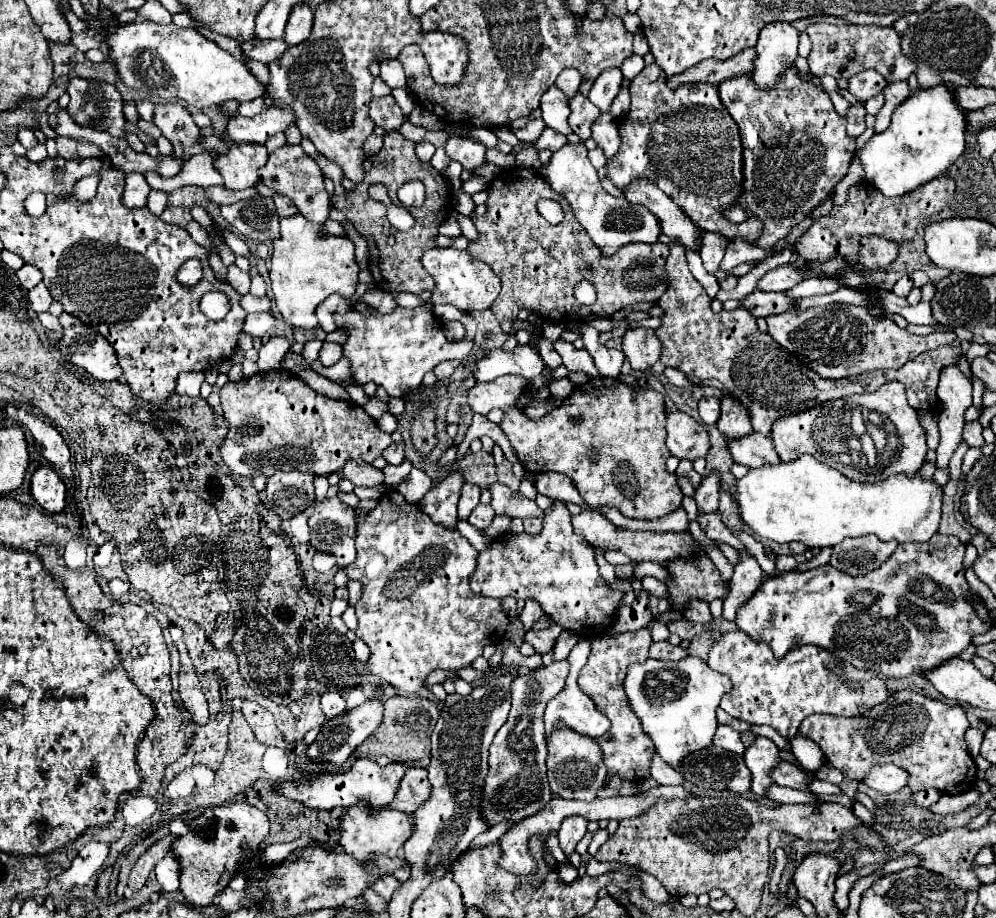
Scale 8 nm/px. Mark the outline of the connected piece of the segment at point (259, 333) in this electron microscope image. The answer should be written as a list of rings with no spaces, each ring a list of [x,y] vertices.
[[[250,313],[246,315],[244,333],[252,337],[264,337],[264,335],[272,335],[274,327],[276,327],[276,317],[272,313]]]

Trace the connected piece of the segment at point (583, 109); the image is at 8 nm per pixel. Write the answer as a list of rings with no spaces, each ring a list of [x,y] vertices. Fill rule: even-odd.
[[[576,93],[572,99],[570,99],[570,117],[568,117],[568,123],[572,127],[572,131],[576,135],[582,137],[582,141],[586,141],[590,137],[590,125],[600,117],[600,109],[588,101],[588,97]]]

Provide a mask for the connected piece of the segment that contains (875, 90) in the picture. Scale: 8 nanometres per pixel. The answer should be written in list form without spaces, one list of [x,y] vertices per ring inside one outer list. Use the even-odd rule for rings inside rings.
[[[862,71],[860,75],[854,75],[848,79],[848,91],[856,95],[860,101],[868,101],[870,97],[878,95],[886,87],[884,79],[876,71]]]

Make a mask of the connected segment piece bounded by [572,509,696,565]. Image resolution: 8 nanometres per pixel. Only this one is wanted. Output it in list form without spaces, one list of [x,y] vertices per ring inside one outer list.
[[[584,509],[582,513],[572,517],[572,527],[578,535],[582,535],[588,543],[592,543],[594,547],[600,547],[602,551],[606,549],[614,549],[624,553],[626,557],[630,557],[634,563],[642,563],[642,561],[654,561],[654,563],[668,563],[674,561],[678,557],[690,557],[694,553],[694,539],[690,537],[690,533],[654,533],[654,531],[630,531],[630,529],[622,529],[616,527],[614,523],[610,523],[602,513],[598,511],[590,511]]]

